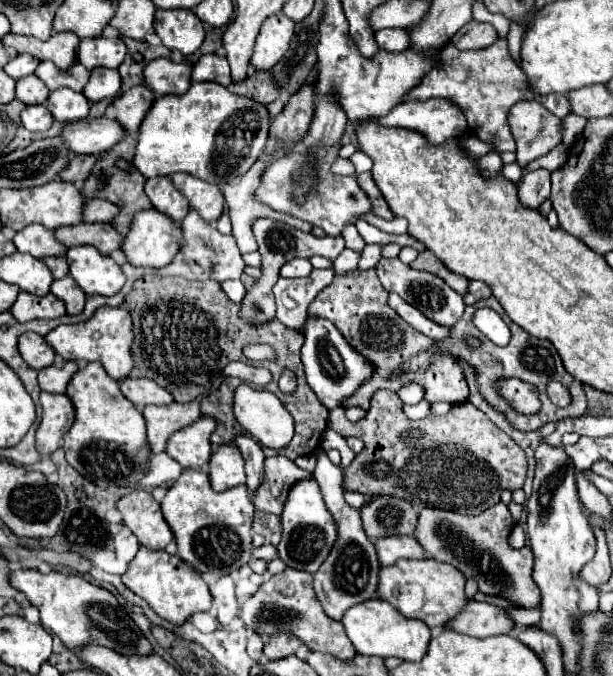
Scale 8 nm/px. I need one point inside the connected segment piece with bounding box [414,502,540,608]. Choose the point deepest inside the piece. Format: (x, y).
(477, 545)

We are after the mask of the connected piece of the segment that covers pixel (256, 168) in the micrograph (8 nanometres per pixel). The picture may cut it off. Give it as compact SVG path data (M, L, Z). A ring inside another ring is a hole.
M260 156L258 162L250 168L250 172L246 172L236 184L226 186L224 190L224 198L226 198L226 206L230 210L230 218L232 218L232 234L238 242L238 248L242 254L246 252L255 252L258 250L254 234L252 234L252 224L256 218L274 218L274 220L282 220L286 224L292 224L294 228L300 230L310 230L308 222L302 222L290 214L282 214L276 210L270 210L270 206L264 206L260 202L256 202L252 198L256 186L260 184L260 176L264 170L264 164L268 162L266 156Z

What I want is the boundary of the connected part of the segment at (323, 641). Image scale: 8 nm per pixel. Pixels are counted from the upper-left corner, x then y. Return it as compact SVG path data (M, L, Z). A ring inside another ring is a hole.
M286 568L282 574L272 576L266 584L258 588L258 592L252 598L248 598L242 604L240 618L246 624L246 628L256 630L262 638L272 636L278 630L288 630L296 634L310 650L326 652L340 660L350 660L356 656L342 624L336 620L328 620L328 616L322 612L312 588L312 574L308 572Z

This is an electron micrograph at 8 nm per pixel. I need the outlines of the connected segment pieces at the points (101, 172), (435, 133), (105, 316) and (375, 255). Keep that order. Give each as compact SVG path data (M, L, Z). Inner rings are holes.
M126 136L124 140L120 140L118 144L114 144L114 148L110 148L108 152L100 154L96 164L92 166L92 172L88 174L88 178L82 182L80 186L80 192L84 198L104 198L104 200L110 200L112 204L116 204L120 208L120 214L112 220L112 226L122 234L126 236L128 230L130 230L130 222L132 222L132 216L140 210L150 210L152 204L148 200L148 196L144 194L144 182L146 178L142 174L138 174L138 170L132 168L132 172L122 172L120 168L114 166L114 160L124 156L128 160L132 160L134 156L134 146L136 146L136 138L134 136Z
M414 100L396 104L386 116L378 118L378 124L420 132L434 146L468 132L464 114L448 100Z
M102 306L98 308L92 318L80 324L70 326L58 326L52 332L44 336L46 344L54 348L56 354L60 354L64 360L74 362L100 362L110 378L120 380L132 370L132 356L130 356L130 344L132 344L132 320L124 306L110 308Z
M368 244L364 246L362 254L360 254L360 262L358 262L358 270L368 270L368 268L374 268L380 260L380 246L378 244Z

